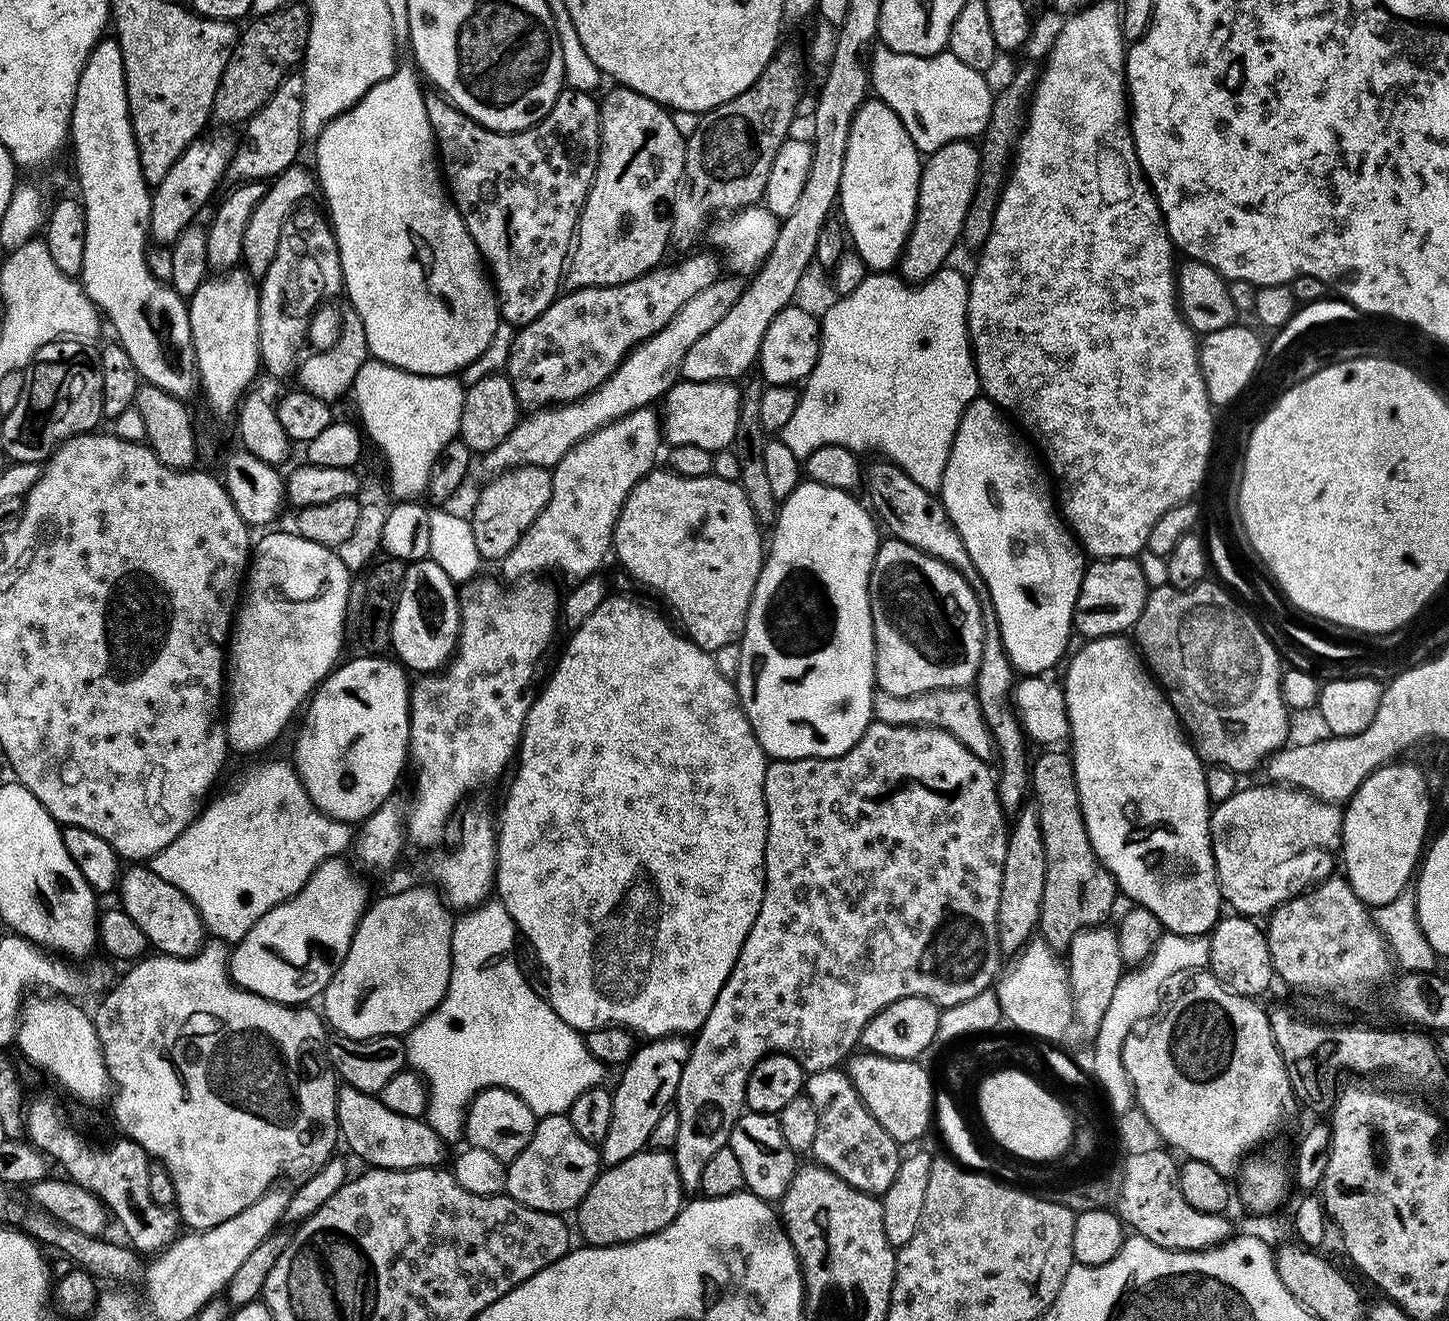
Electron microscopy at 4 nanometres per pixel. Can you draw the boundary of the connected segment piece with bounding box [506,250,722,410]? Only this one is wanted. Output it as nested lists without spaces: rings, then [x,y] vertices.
[[[707,251],[681,264],[672,264],[669,268],[657,266],[645,276],[630,282],[597,288],[574,288],[557,296],[551,306],[542,310],[538,318],[534,318],[534,322],[515,333],[510,346],[506,375],[510,386],[514,386],[514,394],[521,409],[539,410],[557,404],[574,404],[606,383],[612,371],[624,361],[631,349],[641,340],[648,340],[655,332],[662,330],[662,326],[666,326],[670,318],[674,318],[674,314],[678,314],[678,310],[682,310],[682,306],[694,298],[694,294],[702,294],[706,286],[721,279],[720,260],[716,257],[719,255],[715,251]]]

